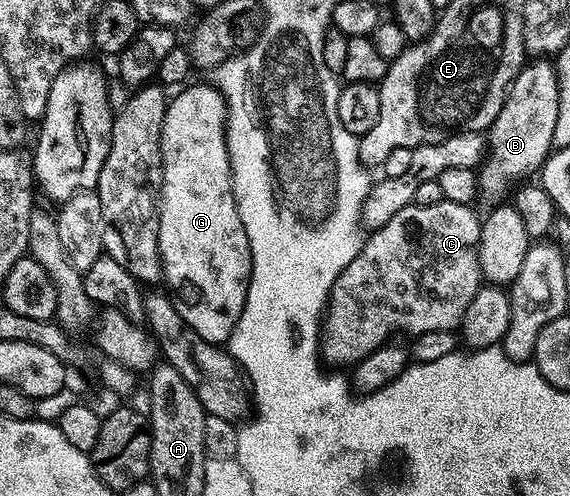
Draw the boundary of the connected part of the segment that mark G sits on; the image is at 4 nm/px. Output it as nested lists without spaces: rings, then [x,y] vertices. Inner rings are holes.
[[[187,85],[178,93],[170,96],[165,125],[161,133],[161,153],[163,154],[163,188],[159,194],[159,252],[163,262],[163,277],[166,290],[174,303],[177,313],[184,318],[186,325],[196,331],[207,343],[223,345],[228,342],[243,312],[247,286],[251,280],[253,260],[249,249],[249,237],[245,237],[245,229],[241,225],[241,217],[237,213],[235,194],[231,192],[231,158],[227,152],[227,102],[223,100],[222,93],[213,85],[207,87],[191,87]]]

